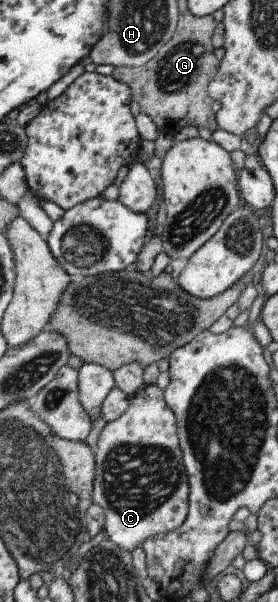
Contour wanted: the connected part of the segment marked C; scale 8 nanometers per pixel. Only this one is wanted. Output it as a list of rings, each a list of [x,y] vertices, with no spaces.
[[[155,384],[144,385],[128,398],[123,415],[115,421],[105,422],[97,437],[97,450],[93,454],[95,469],[91,501],[103,508],[102,529],[107,540],[129,554],[135,547],[141,546],[147,537],[178,529],[187,515],[187,475],[181,463],[175,422],[171,408],[165,403],[163,390]]]

